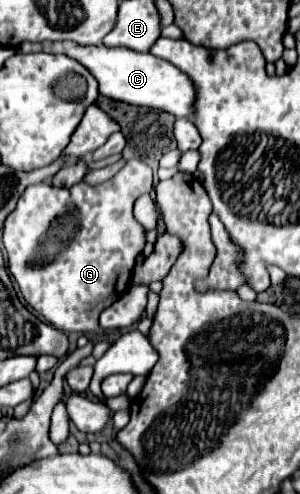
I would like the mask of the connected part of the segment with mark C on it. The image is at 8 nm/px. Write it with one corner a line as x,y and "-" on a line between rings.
43,41
43,43
23,43
19,47
23,53
63,53
71,59
77,59
81,65
91,69
95,79
99,81
99,93
111,97
115,101
125,101
139,107
151,107
167,111
175,117
193,117
193,101
197,101
195,83
175,65
151,55
151,53
137,53
131,49
109,49
105,45
77,45
73,41

